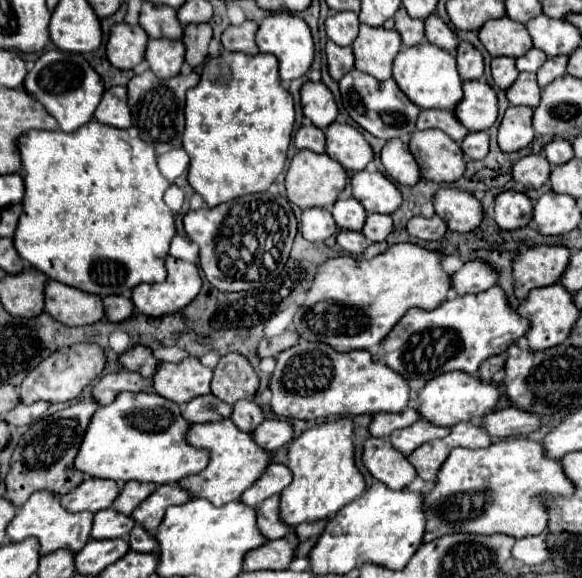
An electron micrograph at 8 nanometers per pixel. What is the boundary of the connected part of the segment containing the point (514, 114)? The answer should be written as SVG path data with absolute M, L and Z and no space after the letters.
M510 106L498 128L498 144L502 152L516 152L534 140L532 108Z

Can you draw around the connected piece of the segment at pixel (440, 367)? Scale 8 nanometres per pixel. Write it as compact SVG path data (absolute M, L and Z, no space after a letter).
M492 286L486 292L480 294L466 294L466 296L454 296L450 300L444 300L442 306L438 306L436 310L420 310L420 308L412 308L404 314L404 318L400 318L400 322L394 326L394 330L384 338L384 342L380 342L378 350L374 352L374 358L382 364L386 364L388 368L392 368L394 372L402 374L408 384L414 390L420 390L430 378L436 378L444 372L452 372L452 370L462 370L466 374L476 376L478 374L478 366L496 354L504 354L508 350L510 344L514 344L518 338L522 338L528 330L530 322L522 316L516 314L514 308L508 306L508 300L504 298L504 292L498 286Z

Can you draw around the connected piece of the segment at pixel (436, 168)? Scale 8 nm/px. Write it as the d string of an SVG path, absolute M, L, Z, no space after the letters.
M416 130L410 138L410 152L420 166L422 178L438 184L452 184L466 170L464 152L442 130Z

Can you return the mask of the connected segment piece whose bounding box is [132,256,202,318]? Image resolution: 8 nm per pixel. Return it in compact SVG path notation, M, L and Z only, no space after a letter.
M174 256L166 258L168 278L162 284L140 284L132 290L134 306L152 318L174 314L188 306L200 292L202 280L196 264L178 260Z

